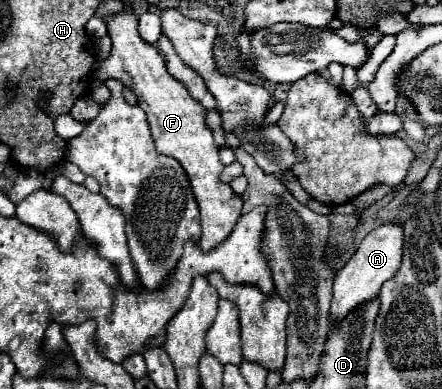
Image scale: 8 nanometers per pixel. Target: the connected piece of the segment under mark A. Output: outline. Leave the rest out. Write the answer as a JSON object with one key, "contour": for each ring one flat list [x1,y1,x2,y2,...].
{"contour":[[394,219,392,223,378,225,374,231,370,231,362,239,360,247,350,257,350,261,336,273,334,297,332,297,332,305,330,305,330,319,340,321,350,311,354,311,358,305,376,297,380,293,382,283,396,275,396,271,402,263,402,253,404,253,404,231,402,231,402,223,398,219]]}

